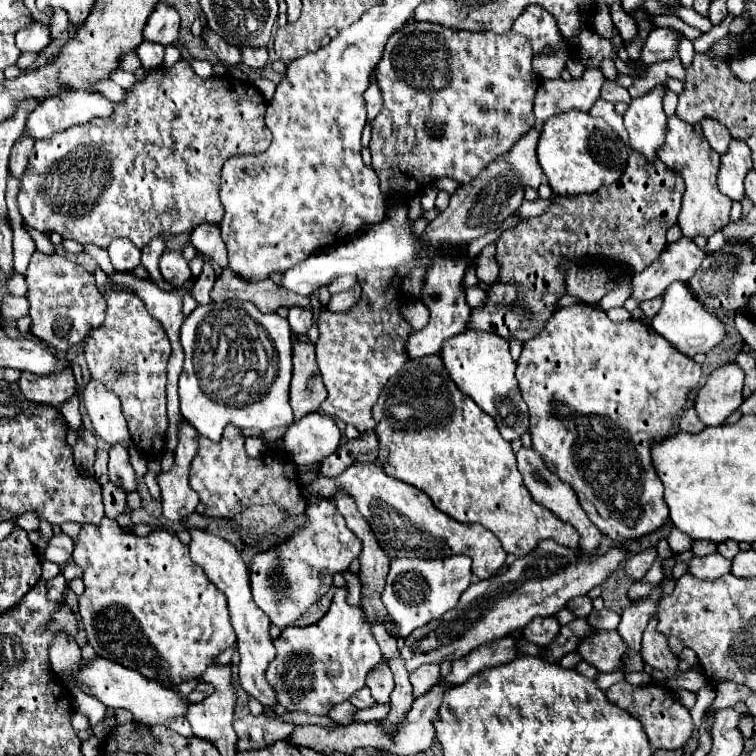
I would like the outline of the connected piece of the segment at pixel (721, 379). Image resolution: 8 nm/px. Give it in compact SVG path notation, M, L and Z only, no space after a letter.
M724 364L716 368L708 382L700 388L696 398L696 412L706 426L720 426L740 408L744 372L738 364Z

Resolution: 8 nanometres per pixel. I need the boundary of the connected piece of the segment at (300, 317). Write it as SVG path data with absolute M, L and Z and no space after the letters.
M294 306L294 308L290 308L288 322L290 322L290 328L294 334L306 334L310 330L310 326L314 324L314 316L312 316L312 312L304 312L302 308Z

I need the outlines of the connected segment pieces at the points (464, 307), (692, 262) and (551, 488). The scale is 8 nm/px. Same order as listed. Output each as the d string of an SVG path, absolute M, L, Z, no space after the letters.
M442 258L436 260L432 264L432 268L428 268L426 276L424 276L424 286L422 286L422 302L428 306L430 310L430 322L422 328L422 330L412 330L408 340L406 340L406 354L408 358L424 358L430 354L438 354L440 352L440 344L456 334L460 334L462 330L466 330L466 322L470 316L470 308L466 302L462 302L464 296L464 260L450 260L450 258Z
M682 236L678 242L668 244L654 264L650 264L644 272L632 276L632 296L644 302L662 294L672 282L688 282L706 256L708 254L704 248Z
M520 448L520 450L516 452L516 466L518 466L518 470L520 470L522 478L524 478L524 486L528 488L528 492L532 494L532 498L534 498L538 504L542 504L544 508L548 508L550 512L554 512L560 520L572 524L572 526L580 532L580 550L582 550L582 552L588 552L588 554L594 554L594 552L598 550L598 544L600 544L602 534L600 534L600 530L588 520L586 512L580 508L578 496L576 496L576 492L572 490L572 486L570 486L570 484L564 484L554 472L550 472L550 470L546 468L544 458L542 458L538 452L534 452L532 448Z

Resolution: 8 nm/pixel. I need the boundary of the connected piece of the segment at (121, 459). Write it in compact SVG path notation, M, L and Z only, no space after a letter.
M122 444L110 446L110 462L108 462L108 476L114 484L124 486L128 492L136 490L136 474L128 462L128 450Z

